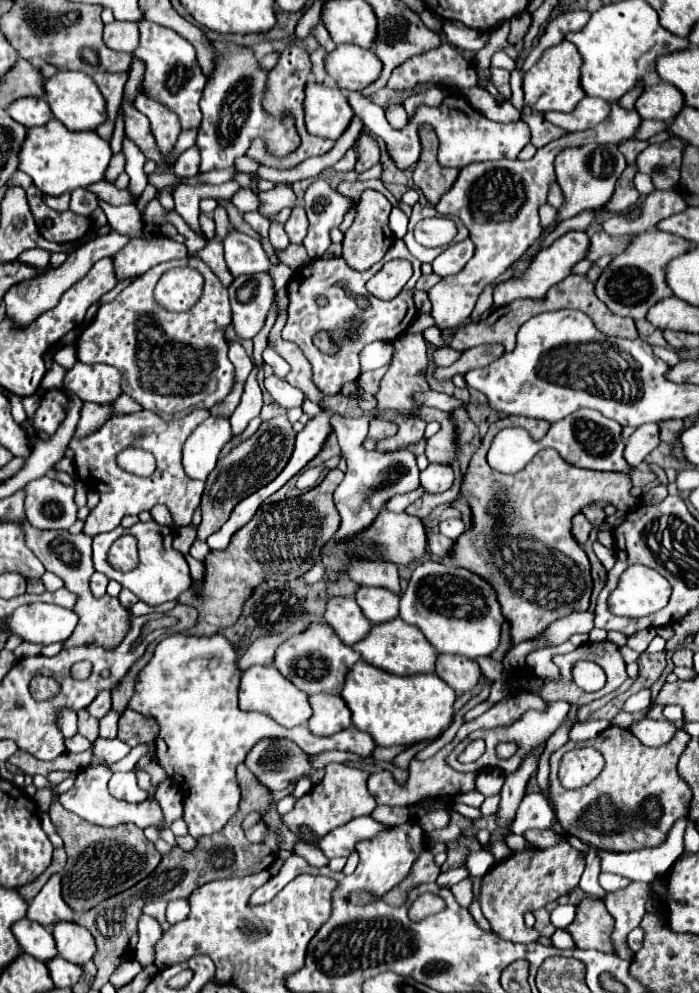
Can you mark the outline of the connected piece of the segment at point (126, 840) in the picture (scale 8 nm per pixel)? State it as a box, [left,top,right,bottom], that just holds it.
[50,794,162,912]

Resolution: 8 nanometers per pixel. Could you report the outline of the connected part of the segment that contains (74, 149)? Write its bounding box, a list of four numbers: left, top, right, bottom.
[20,118,110,196]

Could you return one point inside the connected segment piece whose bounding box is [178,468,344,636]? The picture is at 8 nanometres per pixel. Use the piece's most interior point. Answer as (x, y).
(283, 541)

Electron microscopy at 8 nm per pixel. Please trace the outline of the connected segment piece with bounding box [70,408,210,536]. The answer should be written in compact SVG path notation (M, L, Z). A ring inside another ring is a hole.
M204 408L192 410L188 416L182 420L162 420L157 414L142 410L138 414L130 416L112 416L96 434L82 438L82 440L72 440L70 448L74 450L74 460L76 460L76 474L84 484L90 484L98 494L100 494L100 504L90 512L86 518L84 532L88 536L96 536L96 532L110 532L120 525L120 520L126 514L140 514L142 510L150 510L156 504L164 504L174 520L174 526L188 526L192 522L194 510L200 504L200 496L204 490L204 482L200 480L190 480L184 474L182 468L182 446L188 440L188 436L196 430L198 424L202 424L206 418L210 418L210 412ZM138 432L146 432L142 440L134 440ZM136 442L136 448L148 450L156 456L156 472L148 478L138 478L132 476L116 464L116 456L130 448Z

